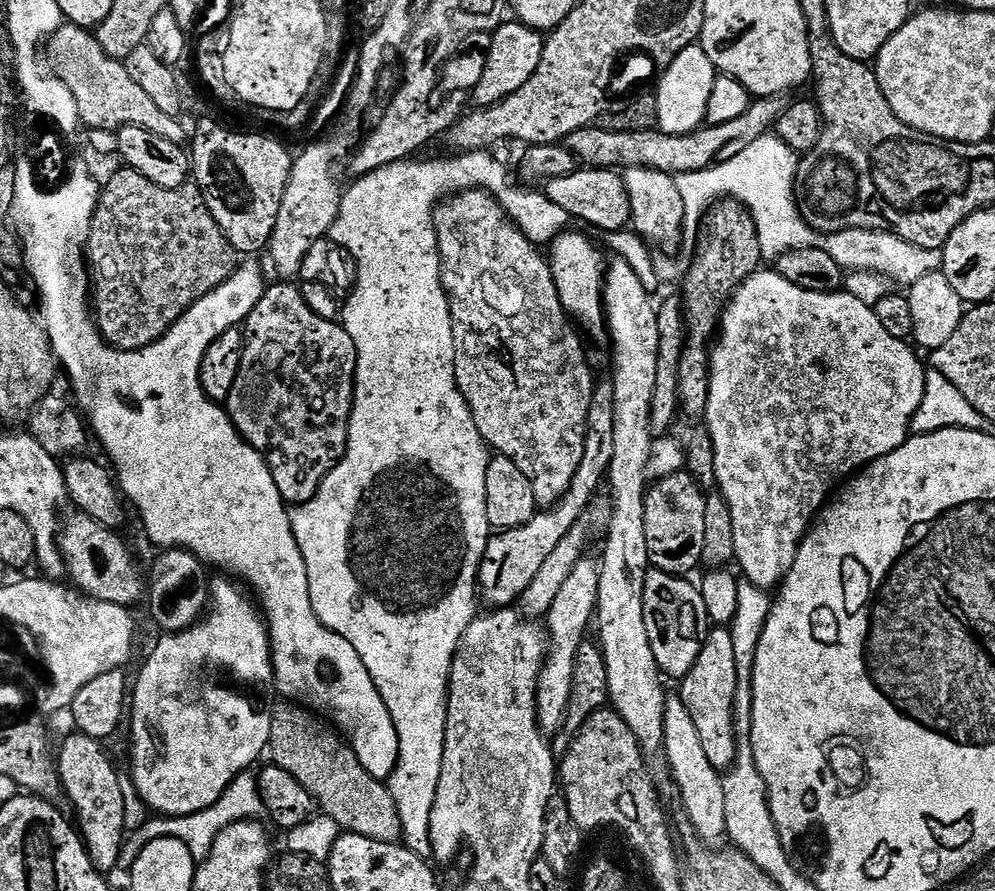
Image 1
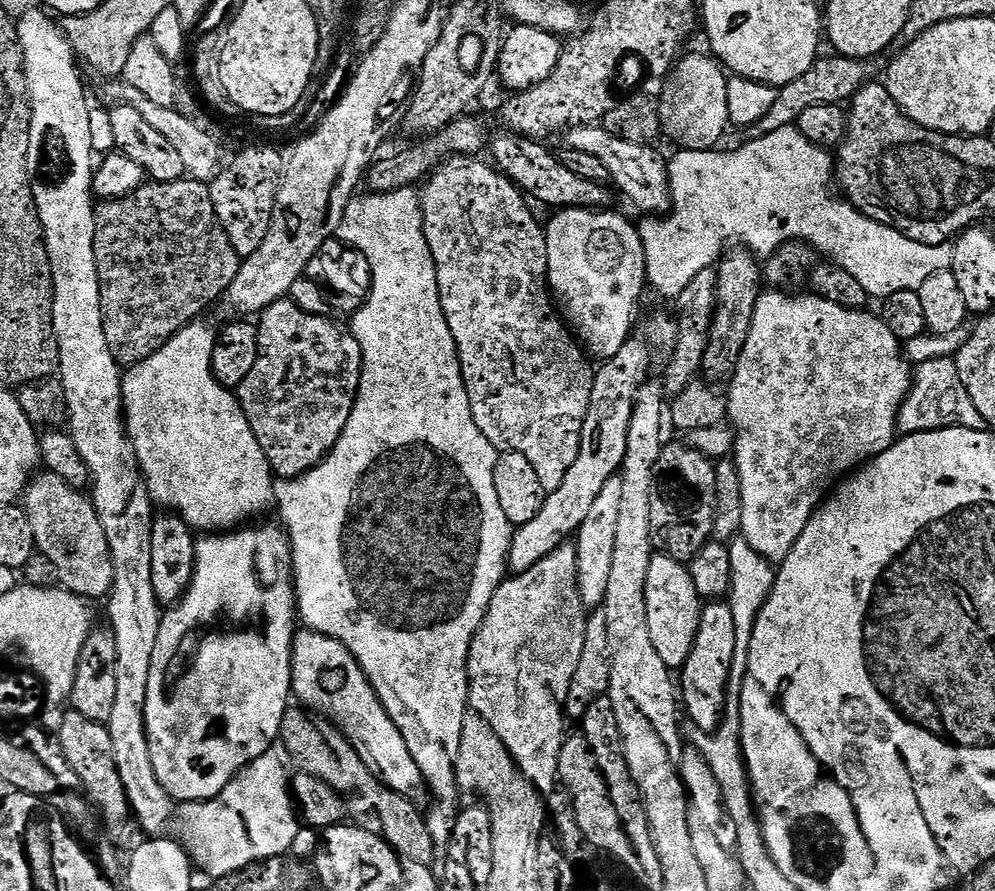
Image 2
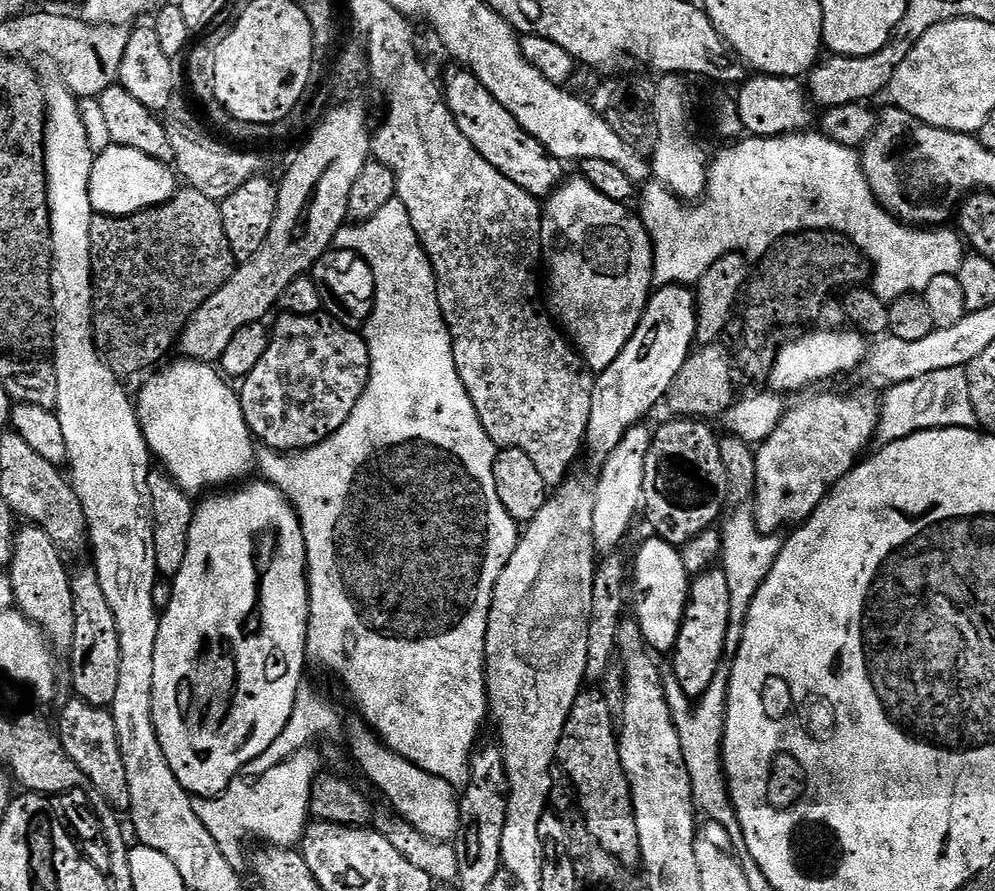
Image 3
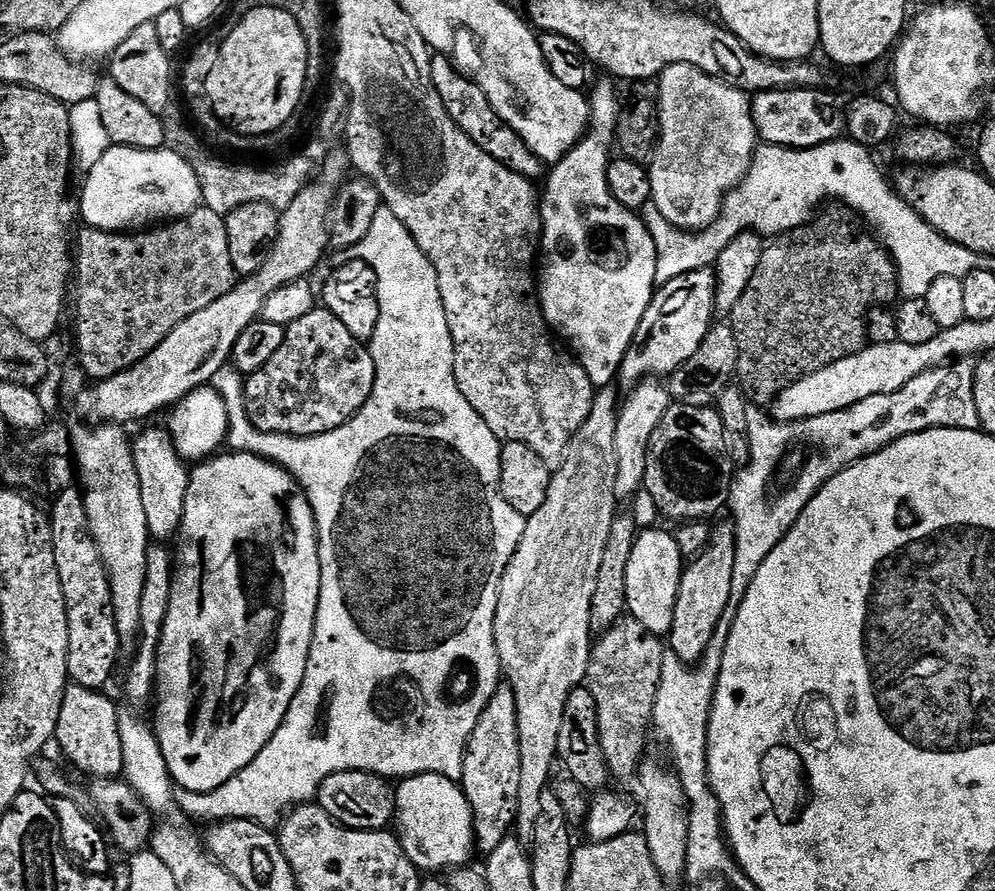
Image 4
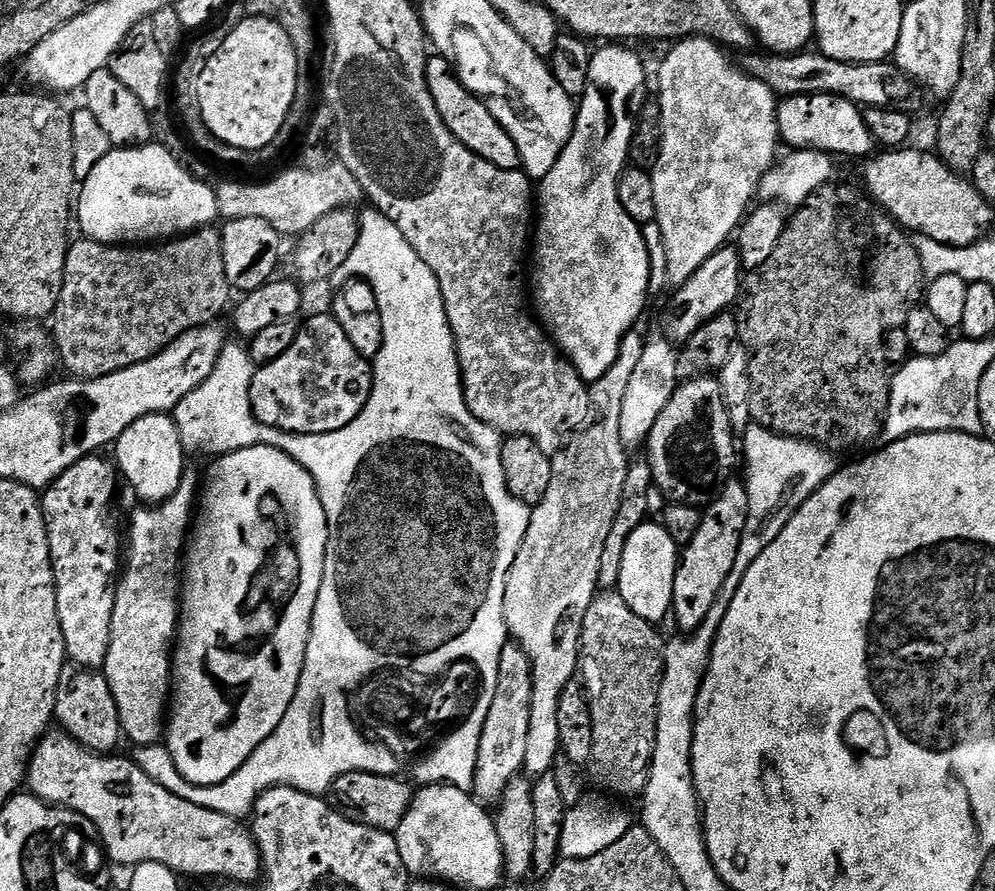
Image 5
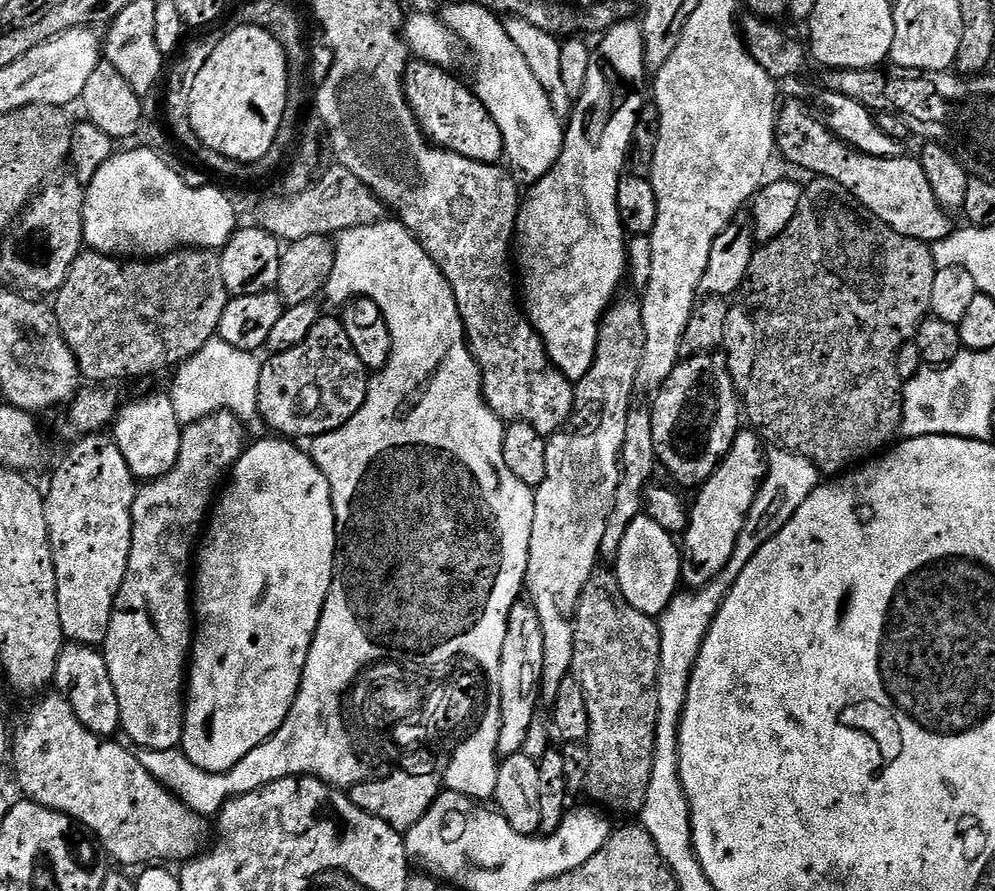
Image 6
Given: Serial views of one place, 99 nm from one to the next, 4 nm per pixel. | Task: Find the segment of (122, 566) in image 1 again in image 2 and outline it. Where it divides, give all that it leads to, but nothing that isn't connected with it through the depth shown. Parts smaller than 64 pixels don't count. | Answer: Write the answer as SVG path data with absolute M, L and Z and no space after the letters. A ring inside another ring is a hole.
M46 470L37 473L29 481L22 497L22 507L30 522L37 553L42 554L54 568L55 583L85 600L105 599L113 586L113 562L108 554L109 543L105 531L102 529L97 511L91 504L91 499L79 489L70 487L53 472Z

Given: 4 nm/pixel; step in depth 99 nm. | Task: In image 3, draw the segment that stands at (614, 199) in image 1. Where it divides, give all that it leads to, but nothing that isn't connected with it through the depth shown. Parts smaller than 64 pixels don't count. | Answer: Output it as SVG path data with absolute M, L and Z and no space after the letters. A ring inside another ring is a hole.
M456 71L460 72L454 73L442 84L442 95L458 130L466 134L470 146L474 146L474 150L478 150L478 154L482 154L482 158L494 166L494 170L514 182L514 186L537 198L551 196L565 179L565 165L544 151L544 147L513 118L506 106L497 102L494 94L482 86L473 72Z

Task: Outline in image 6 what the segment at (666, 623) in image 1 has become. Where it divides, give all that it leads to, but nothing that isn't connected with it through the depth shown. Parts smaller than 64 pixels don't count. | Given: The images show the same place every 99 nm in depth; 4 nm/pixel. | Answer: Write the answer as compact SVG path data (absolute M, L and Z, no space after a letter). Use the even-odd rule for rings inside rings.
M647 514L634 518L614 559L614 573L626 602L644 615L653 618L663 616L682 584L680 553L677 541L666 530L662 530L658 522L654 522Z

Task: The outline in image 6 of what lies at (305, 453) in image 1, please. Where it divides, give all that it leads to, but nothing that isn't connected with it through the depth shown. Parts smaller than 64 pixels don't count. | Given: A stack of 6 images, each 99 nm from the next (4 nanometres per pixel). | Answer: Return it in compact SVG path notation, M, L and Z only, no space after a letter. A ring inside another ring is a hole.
M325 315L306 334L306 342L267 357L260 365L260 419L284 438L315 438L342 427L368 396L369 369L354 354L343 319Z

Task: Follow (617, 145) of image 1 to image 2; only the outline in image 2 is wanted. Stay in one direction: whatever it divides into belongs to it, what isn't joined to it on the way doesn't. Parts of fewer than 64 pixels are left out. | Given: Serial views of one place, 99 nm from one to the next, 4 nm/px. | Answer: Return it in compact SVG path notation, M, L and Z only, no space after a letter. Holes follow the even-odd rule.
M831 54L832 56L821 55L799 78L794 78L794 82L785 84L779 89L774 98L774 104L757 124L753 124L750 129L751 139L757 140L766 134L774 134L774 130L793 127L796 119L805 110L810 110L810 106L830 106L831 104L843 105L851 101L856 92L862 86L873 83L876 76L885 71L886 64L883 59L873 58L870 60L852 60L849 56Z

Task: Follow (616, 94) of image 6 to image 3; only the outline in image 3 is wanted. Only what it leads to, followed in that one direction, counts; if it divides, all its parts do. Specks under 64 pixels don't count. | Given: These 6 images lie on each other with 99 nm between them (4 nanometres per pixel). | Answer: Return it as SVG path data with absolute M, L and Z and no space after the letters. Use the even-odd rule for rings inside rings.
M573 176L573 180L565 179L542 204L540 252L548 267L546 304L548 300L547 307L555 323L576 349L580 359L593 373L598 374L606 370L606 366L610 366L610 362L622 354L626 342L630 342L640 314L653 291L652 240L639 215L632 213L631 216L621 201L606 198L606 194L594 190L594 186L590 186L583 176Z

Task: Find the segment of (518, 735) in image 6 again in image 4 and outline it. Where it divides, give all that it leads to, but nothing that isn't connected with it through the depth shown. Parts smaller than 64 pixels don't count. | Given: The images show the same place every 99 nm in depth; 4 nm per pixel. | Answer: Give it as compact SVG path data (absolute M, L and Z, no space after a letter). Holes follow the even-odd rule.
M507 686L497 688L493 696L487 697L480 708L482 715L468 739L462 762L462 778L458 781L466 794L466 802L472 811L472 834L477 853L493 852L516 822L518 798L522 786L522 762L520 761L520 743L518 742L518 702L514 702L514 690Z

